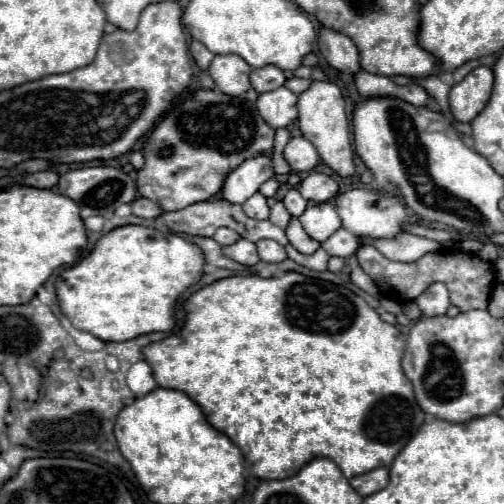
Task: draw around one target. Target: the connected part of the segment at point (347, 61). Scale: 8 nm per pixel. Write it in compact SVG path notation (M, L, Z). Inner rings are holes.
M321 29L319 31L319 49L323 53L323 57L327 59L327 63L335 69L339 69L341 73L357 73L357 69L361 69L359 65L359 53L357 47L353 45L353 41L337 31L331 29Z

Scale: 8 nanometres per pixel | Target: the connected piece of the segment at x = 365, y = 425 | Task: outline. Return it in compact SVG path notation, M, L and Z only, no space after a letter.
M285 273L281 277L263 279L259 275L247 275L247 277L227 277L219 279L199 291L195 291L185 303L185 323L179 329L179 333L149 343L143 347L145 361L153 369L153 377L159 387L165 389L177 389L181 393L189 393L197 405L201 405L207 421L221 433L225 433L245 455L245 469L259 479L285 479L293 477L305 463L309 463L315 457L327 457L337 463L337 467L343 471L347 479L367 473L375 467L389 467L397 453L407 445L407 441L413 437L413 433L423 425L425 413L415 401L413 389L409 395L409 379L405 377L401 369L401 357L405 351L405 339L399 333L395 325L389 325L381 321L377 311L365 303L363 297L355 295L351 289L311 279L301 273Z

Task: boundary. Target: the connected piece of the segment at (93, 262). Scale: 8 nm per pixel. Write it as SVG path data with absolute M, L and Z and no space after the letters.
M137 225L117 227L105 233L83 261L61 271L55 283L59 307L75 329L87 331L101 341L129 341L143 333L171 331L175 325L173 307L179 295L201 279L203 265L201 249L177 233L163 233Z

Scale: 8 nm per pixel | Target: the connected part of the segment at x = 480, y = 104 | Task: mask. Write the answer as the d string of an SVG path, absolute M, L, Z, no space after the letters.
M475 67L461 83L453 85L449 91L451 113L457 121L469 123L489 101L493 89L493 67Z

